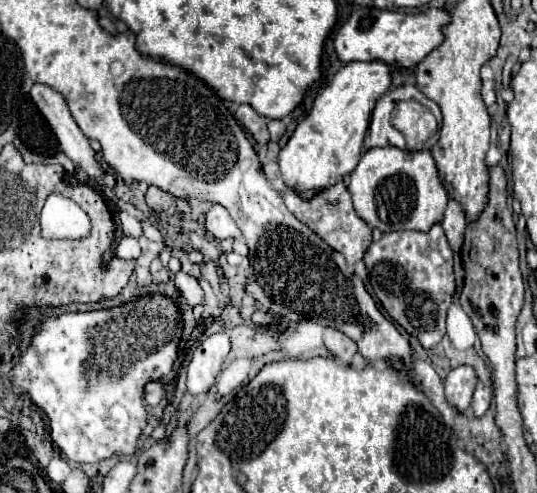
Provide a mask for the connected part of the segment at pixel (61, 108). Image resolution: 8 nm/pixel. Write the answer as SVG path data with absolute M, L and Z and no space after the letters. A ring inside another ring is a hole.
M35 84L29 94L31 94L33 102L37 104L39 112L43 114L43 118L47 120L47 124L51 126L51 130L53 130L53 134L55 134L55 138L57 138L61 150L65 152L65 156L71 158L91 180L97 180L99 184L103 184L103 186L107 186L107 188L113 188L113 186L117 184L117 176L115 176L113 172L107 172L107 170L101 166L101 162L95 158L95 152L93 152L93 148L89 146L89 138L79 130L77 122L73 120L69 108L67 108L65 98L63 98L59 92L55 92L53 88L45 86L45 84Z

